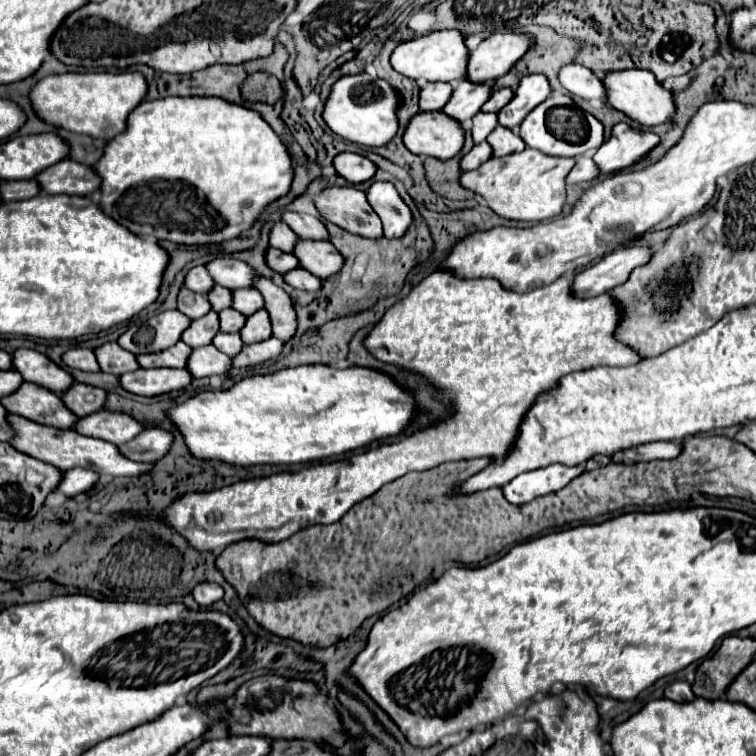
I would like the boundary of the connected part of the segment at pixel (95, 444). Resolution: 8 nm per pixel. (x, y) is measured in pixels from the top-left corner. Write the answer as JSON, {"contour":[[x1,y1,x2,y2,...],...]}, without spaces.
{"contour":[[9,413,9,425,13,425,13,429,15,429,13,441,9,441,13,445,13,449,17,449,19,453,25,453,33,459,45,461,45,463,49,463,61,471,67,471,73,467,87,467,87,469,93,469,101,475,137,477,137,475,143,475,143,473,153,469,153,463,135,463,131,459,125,459,113,443,93,439,93,437,83,437,73,429,55,429,55,427,39,425,35,421,29,421,25,417,17,417,11,413]]}

